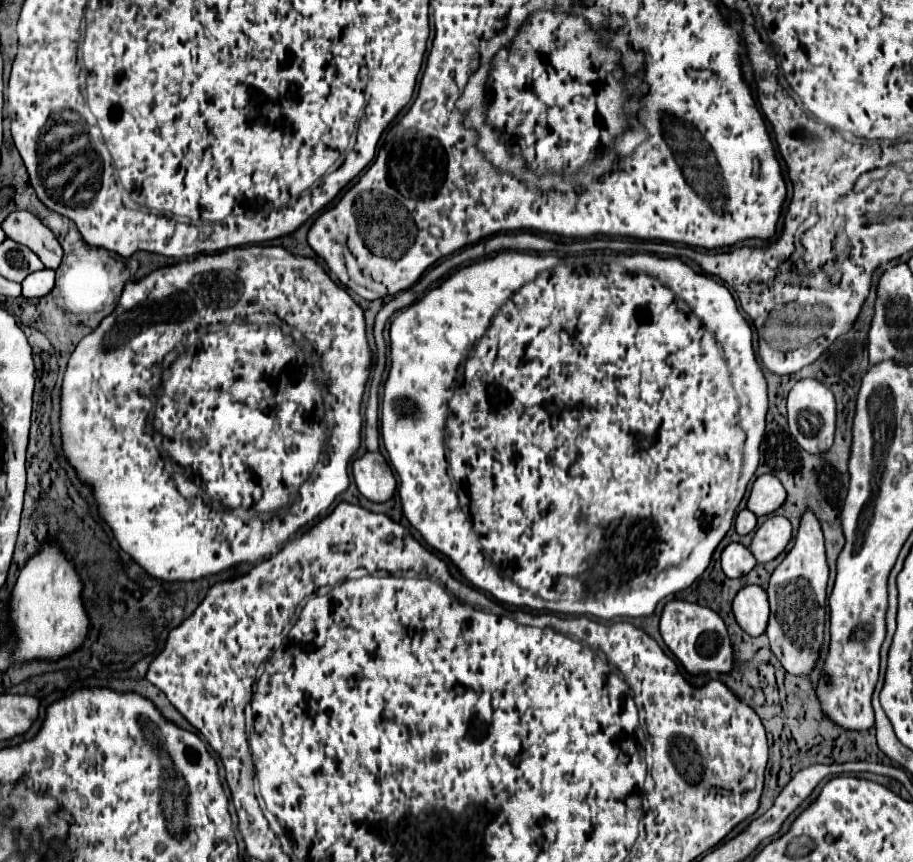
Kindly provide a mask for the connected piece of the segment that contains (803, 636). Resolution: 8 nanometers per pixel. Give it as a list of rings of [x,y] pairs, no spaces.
[[[806,509],[800,519],[794,547],[774,569],[766,589],[770,601],[770,619],[766,635],[770,639],[774,655],[780,659],[788,673],[808,673],[818,657],[826,623],[826,583],[828,565],[822,529],[820,523],[816,523],[816,515],[812,515],[812,511]]]

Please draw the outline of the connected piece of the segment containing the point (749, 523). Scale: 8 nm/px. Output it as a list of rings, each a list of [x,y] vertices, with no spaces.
[[[742,509],[742,511],[736,515],[734,527],[736,527],[736,533],[738,533],[738,535],[750,533],[750,531],[756,527],[756,515],[750,513],[748,509]]]

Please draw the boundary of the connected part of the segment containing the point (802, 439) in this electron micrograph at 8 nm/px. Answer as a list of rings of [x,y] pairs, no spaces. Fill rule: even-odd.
[[[800,379],[788,393],[788,425],[794,439],[810,453],[822,453],[832,447],[836,427],[836,401],[832,391],[818,379]]]

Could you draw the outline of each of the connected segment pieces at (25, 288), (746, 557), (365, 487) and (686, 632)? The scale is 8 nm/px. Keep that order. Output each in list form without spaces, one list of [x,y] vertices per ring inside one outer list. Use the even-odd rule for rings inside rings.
[[[52,269],[34,271],[22,281],[22,295],[28,299],[44,297],[44,295],[48,295],[48,291],[52,291],[52,287],[54,287],[54,271]]]
[[[730,543],[728,547],[724,547],[720,561],[722,561],[722,571],[726,573],[726,577],[732,577],[732,579],[746,575],[756,565],[756,559],[748,551],[748,547],[740,543]]]
[[[366,453],[358,457],[352,465],[352,473],[358,491],[366,499],[374,503],[384,503],[394,497],[396,477],[382,453]]]
[[[668,601],[660,615],[660,633],[668,649],[676,655],[676,659],[686,667],[690,673],[728,673],[734,665],[732,645],[726,633],[726,625],[718,613],[708,607],[688,603],[688,601]]]

